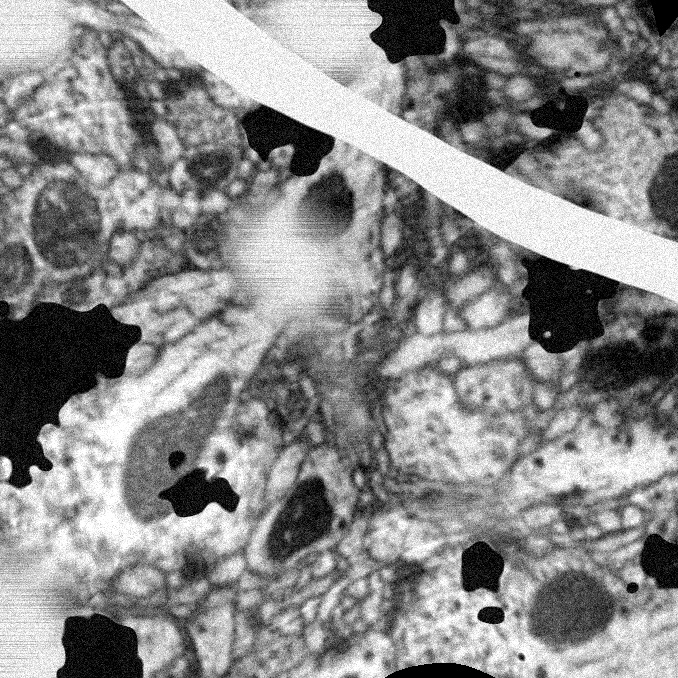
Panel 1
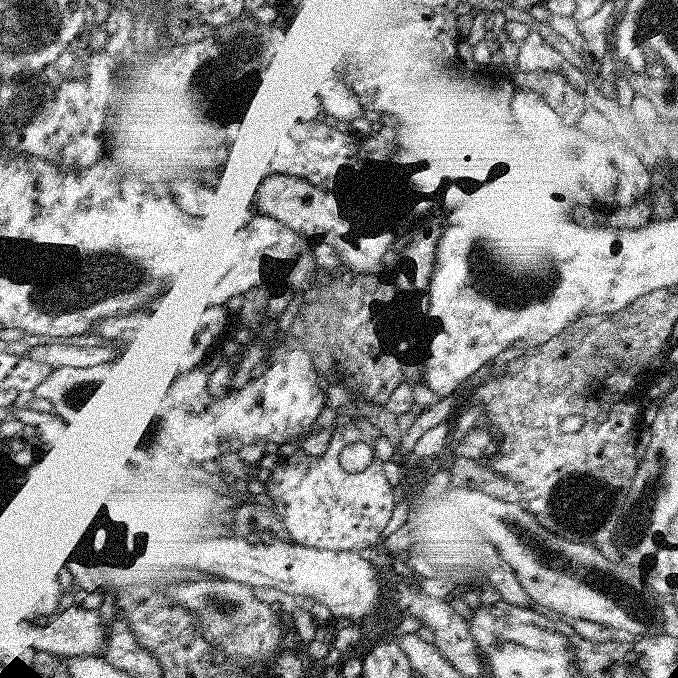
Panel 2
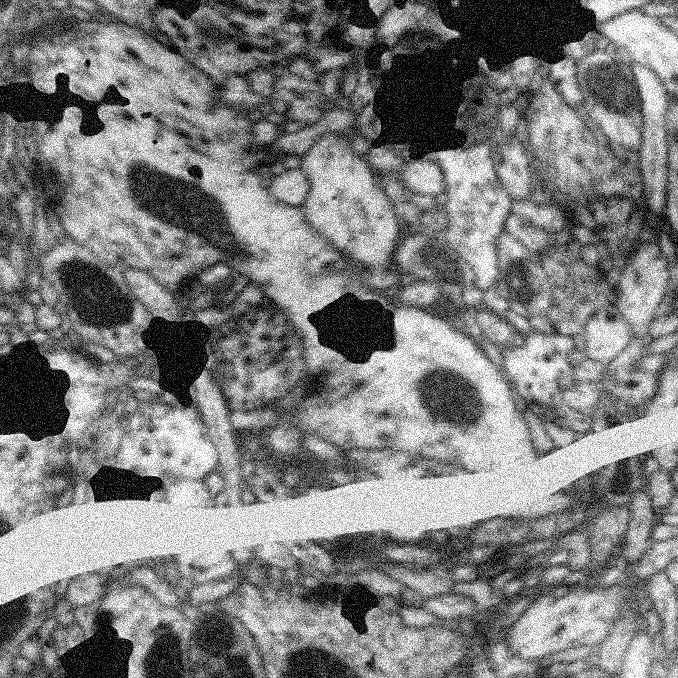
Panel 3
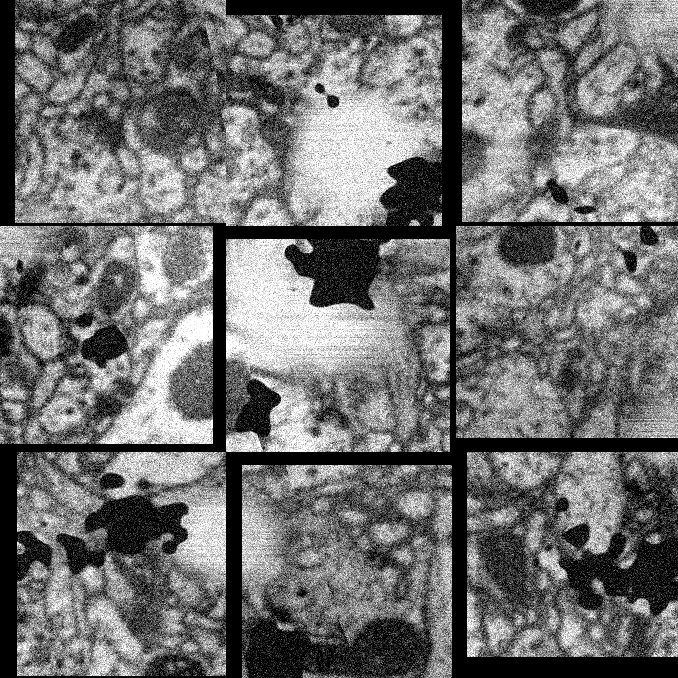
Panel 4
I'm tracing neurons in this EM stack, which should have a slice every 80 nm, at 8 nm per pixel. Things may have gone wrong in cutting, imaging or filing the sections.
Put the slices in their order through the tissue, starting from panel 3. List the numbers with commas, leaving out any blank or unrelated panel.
3, 1, 4, 2

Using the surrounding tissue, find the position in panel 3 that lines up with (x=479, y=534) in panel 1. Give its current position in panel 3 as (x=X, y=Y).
(x=60, y=465)

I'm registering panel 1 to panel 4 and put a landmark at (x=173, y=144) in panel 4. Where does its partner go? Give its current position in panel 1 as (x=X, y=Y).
(x=91, y=220)

